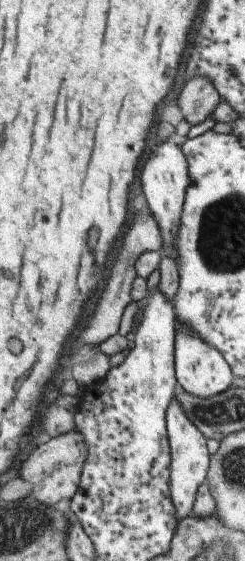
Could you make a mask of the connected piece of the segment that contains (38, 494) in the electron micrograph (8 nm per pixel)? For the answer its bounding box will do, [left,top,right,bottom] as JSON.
[21,430,87,506]

